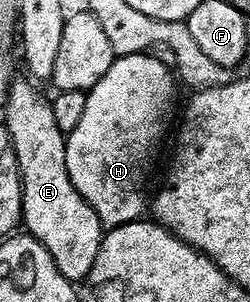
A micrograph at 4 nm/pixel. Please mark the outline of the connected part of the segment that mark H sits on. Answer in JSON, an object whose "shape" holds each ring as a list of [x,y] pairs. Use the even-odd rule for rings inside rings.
{"shape":[[[152,53],[114,57],[111,68],[86,93],[83,117],[65,139],[71,184],[91,204],[102,227],[138,221],[147,210],[145,185],[153,153],[169,126],[177,102],[178,79]]]}

